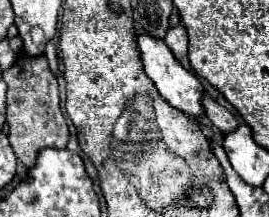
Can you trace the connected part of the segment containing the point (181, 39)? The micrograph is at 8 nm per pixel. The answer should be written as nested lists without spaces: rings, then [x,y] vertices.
[[[181,25],[169,27],[167,35],[165,35],[165,43],[173,51],[173,55],[181,61],[181,65],[185,69],[191,69],[189,59],[187,59],[187,33],[185,33],[185,27],[181,27]]]

